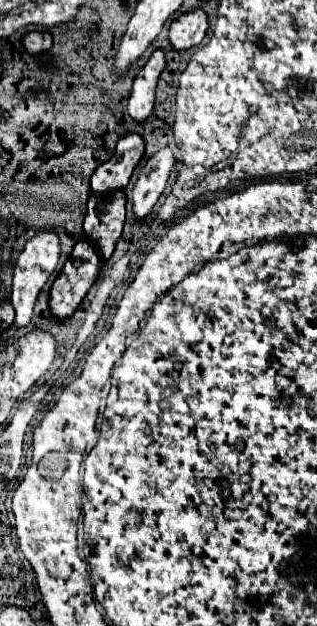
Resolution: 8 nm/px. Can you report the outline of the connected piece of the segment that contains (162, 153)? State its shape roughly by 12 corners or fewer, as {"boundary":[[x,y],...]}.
{"boundary":[[159,150],[133,188],[133,214],[145,218],[167,186],[175,156]]}

